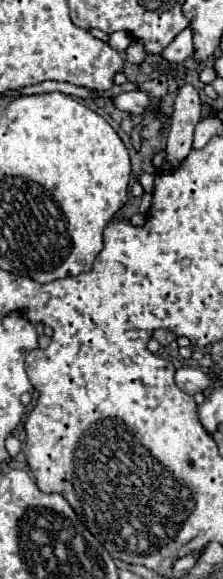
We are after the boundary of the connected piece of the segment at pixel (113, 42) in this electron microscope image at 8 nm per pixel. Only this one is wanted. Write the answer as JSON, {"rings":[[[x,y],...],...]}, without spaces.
{"rings":[[[114,32],[114,34],[110,36],[108,44],[110,44],[114,50],[118,50],[118,52],[124,52],[124,50],[128,48],[128,44],[130,44],[130,36],[128,36],[126,32]]]}

